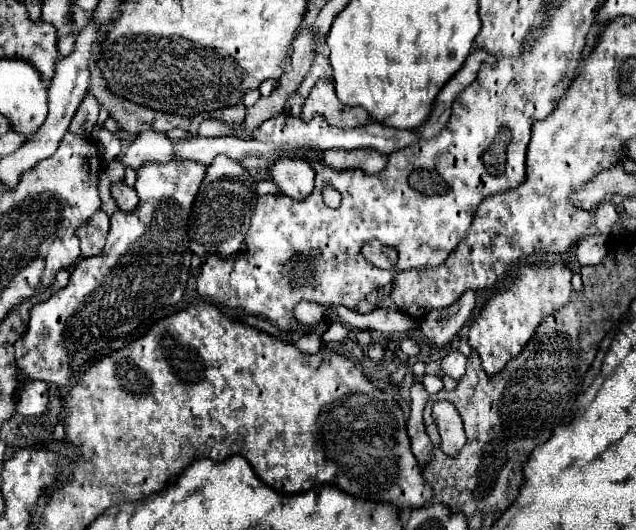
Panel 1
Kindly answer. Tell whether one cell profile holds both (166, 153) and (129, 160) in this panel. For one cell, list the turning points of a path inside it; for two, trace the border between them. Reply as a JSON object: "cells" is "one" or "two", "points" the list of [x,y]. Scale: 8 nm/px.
{"cells":"one","points":[[137,147]]}

